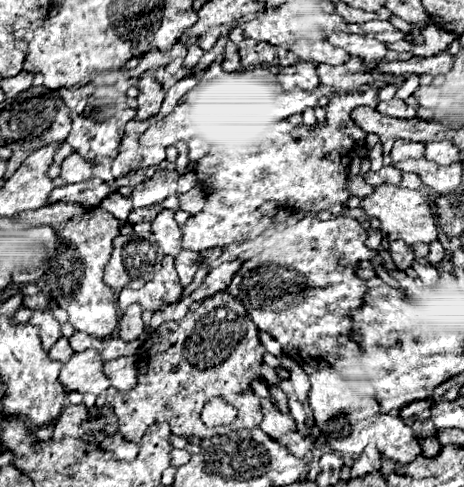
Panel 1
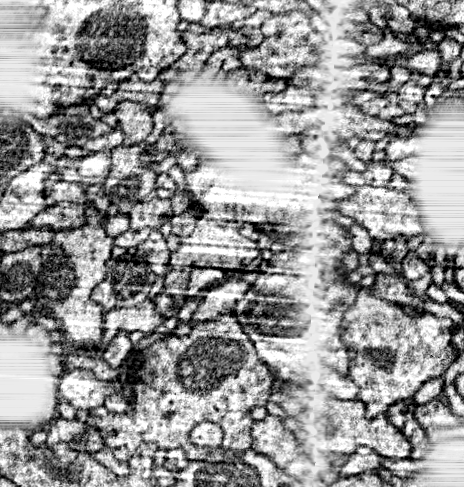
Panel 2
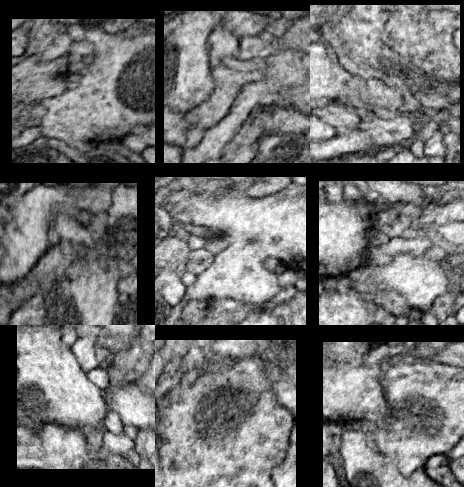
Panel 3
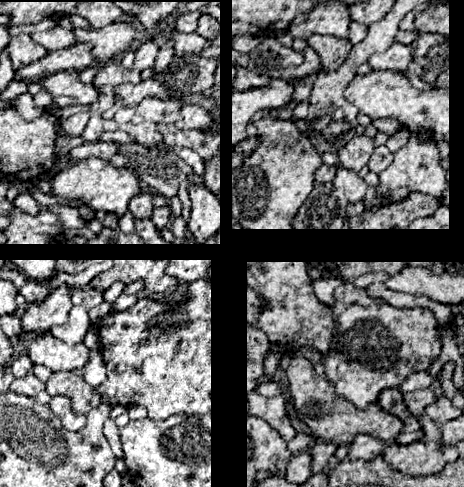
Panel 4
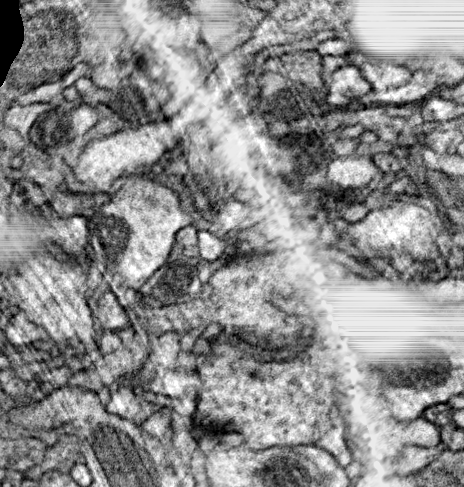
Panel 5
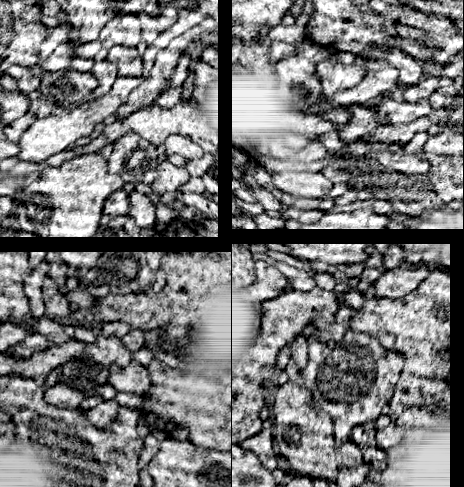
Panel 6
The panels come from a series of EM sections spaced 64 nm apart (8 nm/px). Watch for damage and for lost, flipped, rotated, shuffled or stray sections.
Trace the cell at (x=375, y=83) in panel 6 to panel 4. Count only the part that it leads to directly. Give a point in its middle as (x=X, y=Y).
(x=79, y=57)

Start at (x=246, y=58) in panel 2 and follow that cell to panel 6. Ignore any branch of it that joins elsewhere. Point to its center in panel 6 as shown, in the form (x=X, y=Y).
(x=338, y=25)

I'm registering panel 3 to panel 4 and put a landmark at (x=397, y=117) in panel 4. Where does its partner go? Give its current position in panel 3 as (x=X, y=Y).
(x=219, y=225)

